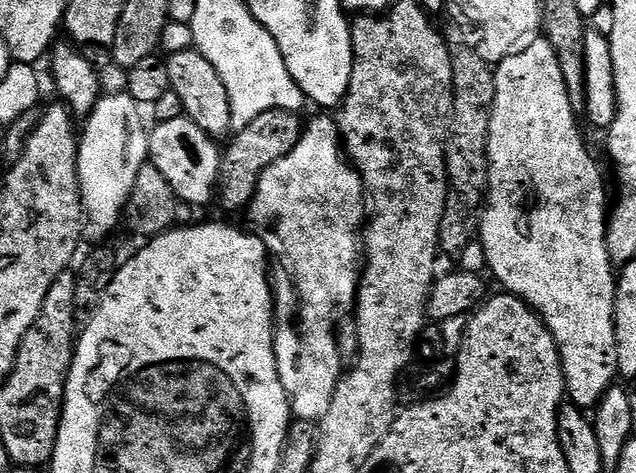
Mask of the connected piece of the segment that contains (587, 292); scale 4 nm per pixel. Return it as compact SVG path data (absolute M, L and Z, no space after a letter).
M538 38L530 46L526 46L526 50L495 65L494 71L496 73L494 110L490 114L490 134L488 135L488 191L486 207L478 220L478 243L483 246L486 254L487 271L496 275L497 282L504 287L501 289L505 293L526 301L533 310L540 314L544 325L552 332L554 342L560 351L567 399L580 408L592 410L618 380L618 346L614 338L614 298L616 297L617 273L614 271L614 265L608 256L608 247L606 246L608 236L606 221L610 215L610 200L608 204L608 196L604 193L604 176L600 173L595 158L588 153L588 148L584 145L584 136L580 133L579 122L576 121L578 112L570 102L570 94L566 90L562 70L558 67L558 54L554 54L547 38Z

